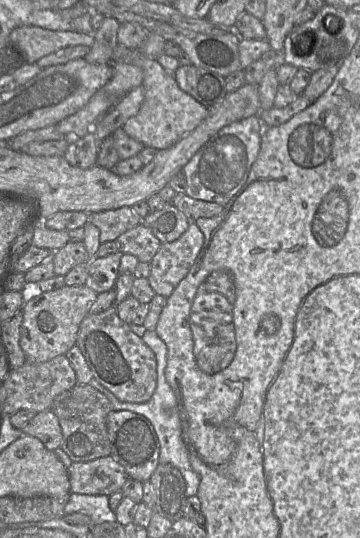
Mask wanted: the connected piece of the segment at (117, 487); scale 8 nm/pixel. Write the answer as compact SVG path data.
M112 456L89 462L73 462L67 468L70 492L85 495L107 495L121 491L128 479L124 467Z

